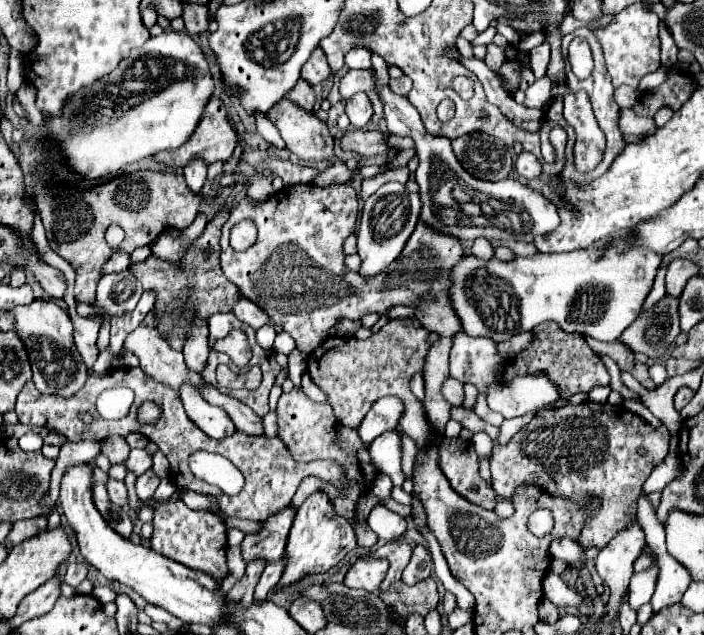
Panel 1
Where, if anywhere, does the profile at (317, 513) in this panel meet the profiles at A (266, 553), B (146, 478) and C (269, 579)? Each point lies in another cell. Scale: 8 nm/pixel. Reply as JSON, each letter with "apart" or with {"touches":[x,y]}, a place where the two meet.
{"A":{"touches":[289,530]},"B":"apart","C":{"touches":[282,569]}}

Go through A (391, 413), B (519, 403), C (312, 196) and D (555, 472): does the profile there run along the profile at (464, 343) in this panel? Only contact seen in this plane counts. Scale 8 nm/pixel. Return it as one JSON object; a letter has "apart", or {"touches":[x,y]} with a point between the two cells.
{"A":"apart","B":{"touches":[487,401]},"C":{"touches":[449,351]},"D":{"touches":[484,420]}}

